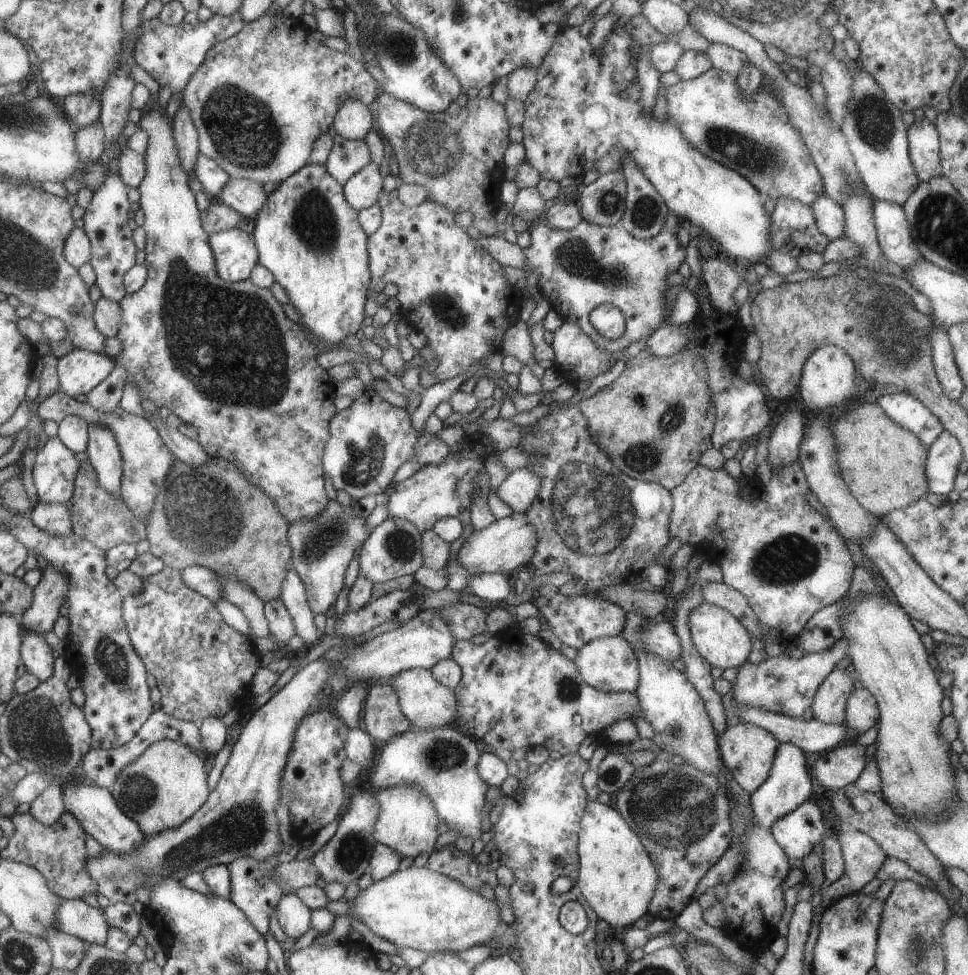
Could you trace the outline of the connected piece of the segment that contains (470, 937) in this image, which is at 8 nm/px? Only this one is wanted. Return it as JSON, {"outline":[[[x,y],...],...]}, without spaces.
{"outline":[[[427,866],[398,869],[389,877],[374,881],[366,889],[360,890],[348,905],[350,915],[364,923],[374,934],[401,948],[415,948],[426,952],[446,950],[457,953],[494,939],[504,928],[495,898],[493,901],[485,900],[480,893],[468,890],[462,883],[430,870]]]}

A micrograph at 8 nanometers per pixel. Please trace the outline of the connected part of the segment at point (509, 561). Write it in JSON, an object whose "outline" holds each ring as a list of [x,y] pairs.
{"outline":[[[513,512],[482,530],[474,530],[458,551],[457,561],[470,575],[498,572],[512,576],[521,567],[531,568],[536,545],[537,532],[527,520],[526,513]]]}

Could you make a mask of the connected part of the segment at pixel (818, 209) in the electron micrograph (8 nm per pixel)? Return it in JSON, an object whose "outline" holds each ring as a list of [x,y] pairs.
{"outline":[[[820,195],[811,206],[818,228],[831,241],[845,236],[844,209],[828,196]]]}

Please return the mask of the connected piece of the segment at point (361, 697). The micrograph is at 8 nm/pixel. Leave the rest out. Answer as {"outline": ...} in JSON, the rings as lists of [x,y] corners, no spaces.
{"outline":[[[360,679],[357,683],[344,693],[340,700],[333,700],[330,708],[335,715],[344,721],[349,729],[356,729],[360,726],[360,710],[363,709],[364,700],[369,696],[370,688],[373,684],[368,684]]]}

